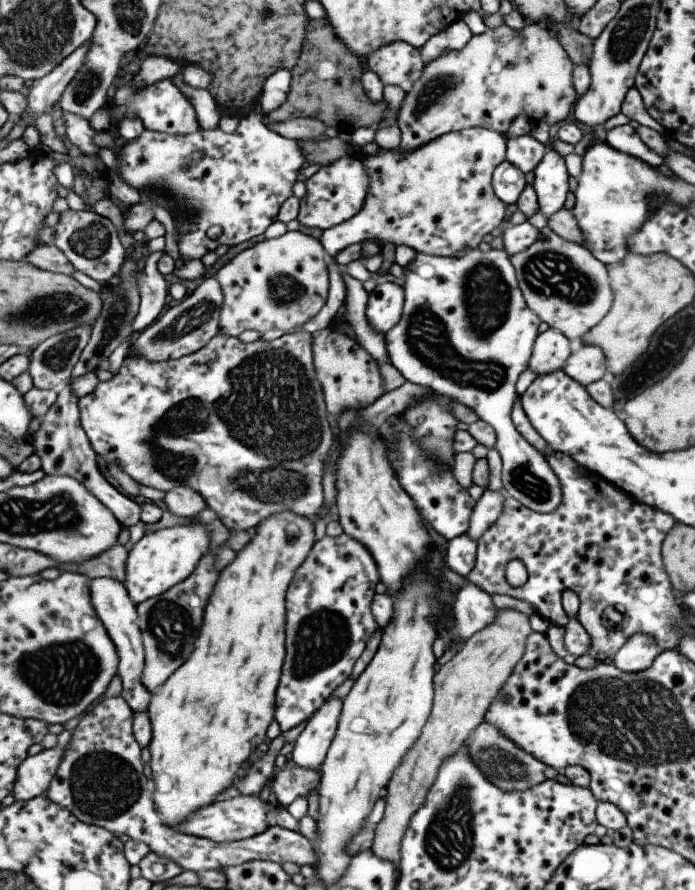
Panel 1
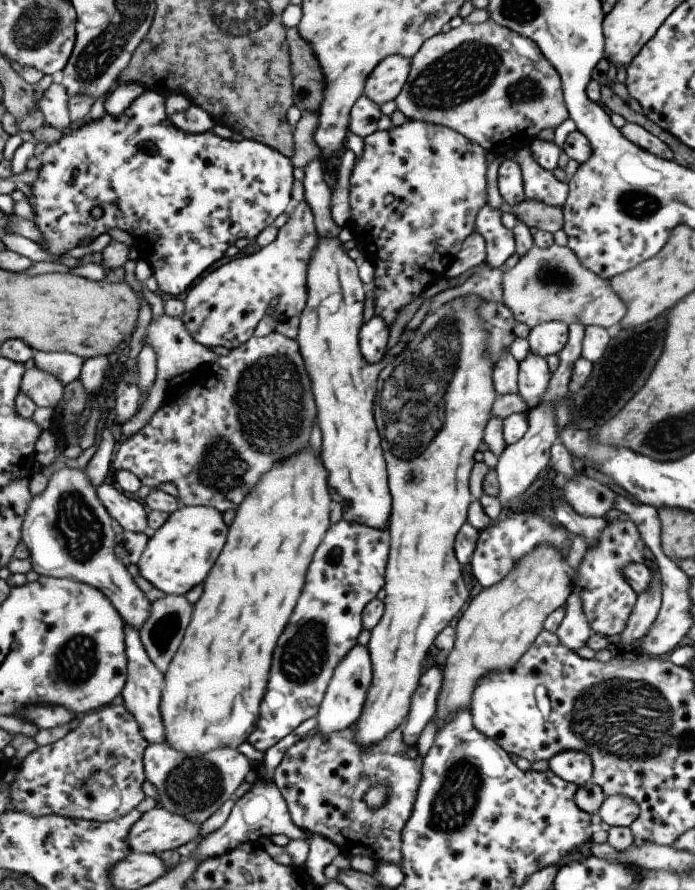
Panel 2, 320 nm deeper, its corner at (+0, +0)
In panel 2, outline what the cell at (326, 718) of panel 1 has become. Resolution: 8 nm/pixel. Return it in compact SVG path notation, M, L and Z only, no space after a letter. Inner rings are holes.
M357 645L351 649L335 669L326 696L323 699L317 716L317 726L321 734L328 735L335 731L355 725L360 719L368 697L369 689L374 681L374 668L368 645Z

